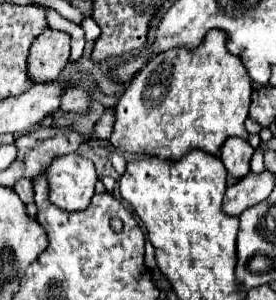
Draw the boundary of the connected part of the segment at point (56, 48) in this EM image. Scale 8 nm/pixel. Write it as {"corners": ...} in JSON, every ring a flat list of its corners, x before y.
{"corners":[[45,28,29,52,29,76,35,82,55,80,69,62,71,36,63,30]]}

